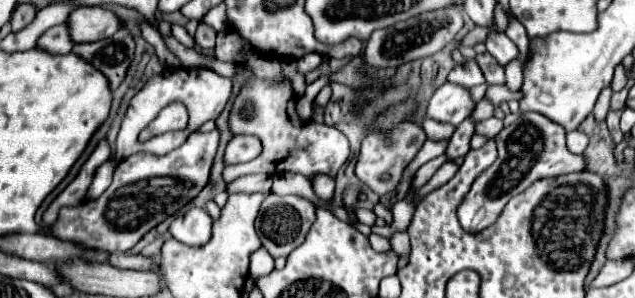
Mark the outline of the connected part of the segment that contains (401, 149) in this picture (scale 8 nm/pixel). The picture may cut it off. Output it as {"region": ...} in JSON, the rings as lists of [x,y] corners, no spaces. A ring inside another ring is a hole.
{"region":[[[403,123],[399,129],[395,129],[391,133],[391,137],[393,137],[391,147],[385,147],[383,137],[365,137],[365,141],[361,145],[361,151],[359,151],[359,157],[357,157],[357,165],[355,165],[355,175],[359,177],[359,181],[365,183],[371,191],[375,191],[379,197],[383,197],[383,195],[387,195],[387,193],[391,193],[399,187],[399,183],[403,181],[403,169],[415,159],[417,151],[427,141],[425,131],[417,123]],[[383,173],[391,173],[393,179],[389,183],[381,183],[379,177]]]}

